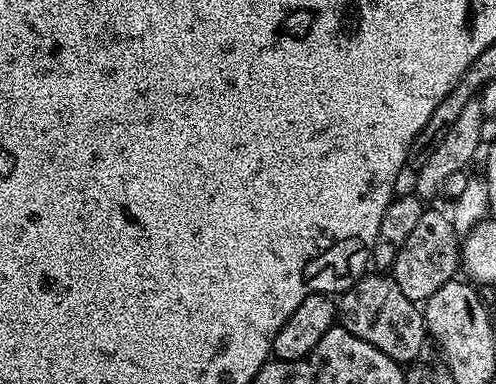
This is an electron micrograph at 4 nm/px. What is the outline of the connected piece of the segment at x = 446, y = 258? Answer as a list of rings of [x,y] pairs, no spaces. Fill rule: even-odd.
[[[425,209],[424,215],[414,227],[414,232],[410,232],[397,253],[390,276],[411,302],[423,304],[438,288],[457,277],[458,267],[461,265],[460,248],[461,243],[455,228],[452,227],[451,217],[445,211],[443,214],[440,210]]]

